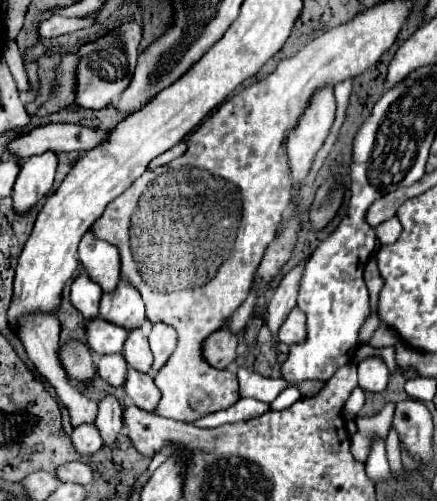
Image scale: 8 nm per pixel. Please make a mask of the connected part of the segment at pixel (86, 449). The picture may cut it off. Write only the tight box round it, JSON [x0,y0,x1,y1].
[71,423,103,459]

